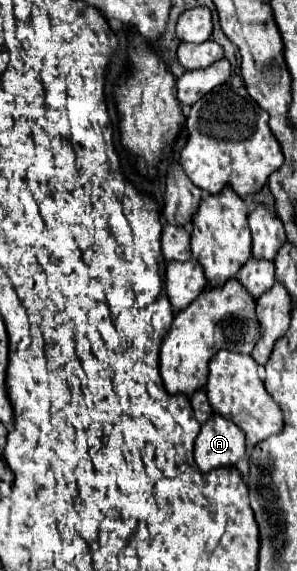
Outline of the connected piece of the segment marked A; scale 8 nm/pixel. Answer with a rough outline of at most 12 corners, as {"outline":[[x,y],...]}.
{"outline":[[211,415],[195,439],[195,463],[207,473],[233,467],[243,431]]}

